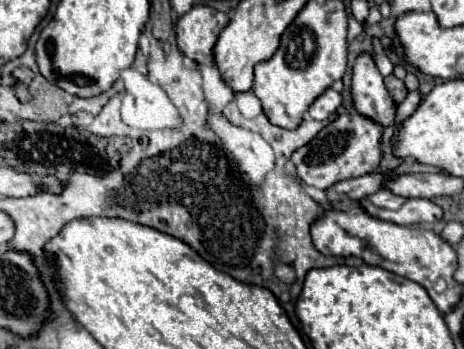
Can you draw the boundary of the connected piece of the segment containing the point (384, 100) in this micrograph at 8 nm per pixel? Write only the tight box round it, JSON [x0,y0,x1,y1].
[351,52,395,128]

